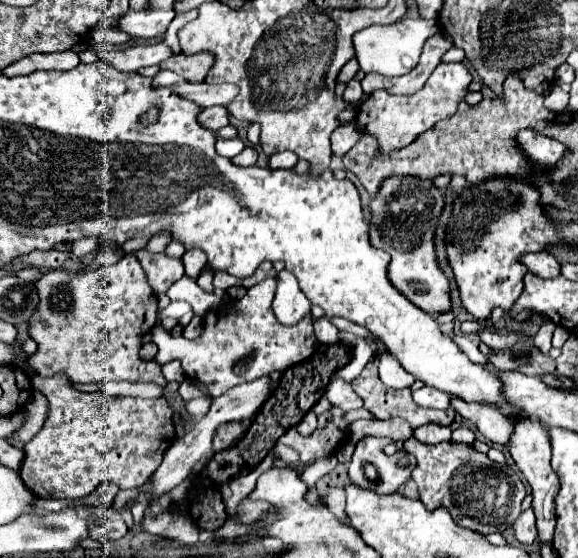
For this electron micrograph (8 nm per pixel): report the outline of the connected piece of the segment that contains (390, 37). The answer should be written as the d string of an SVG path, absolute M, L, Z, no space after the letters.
M401 19L393 25L367 27L353 37L357 61L365 73L379 73L383 77L405 75L417 65L423 43L437 31L435 19Z

